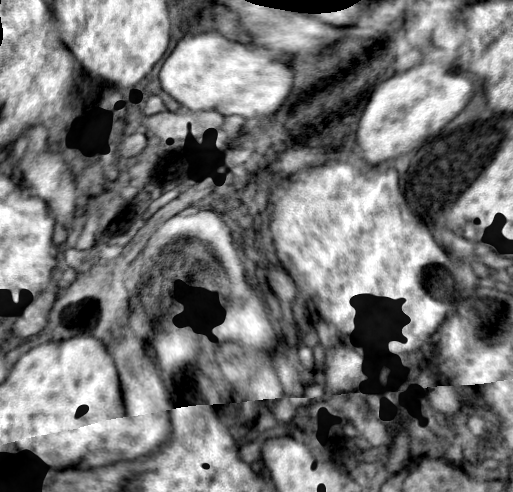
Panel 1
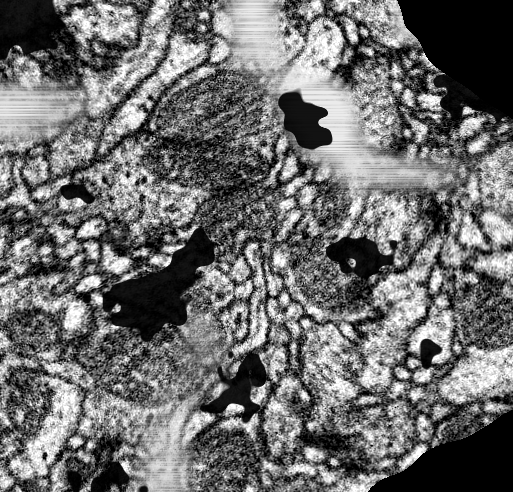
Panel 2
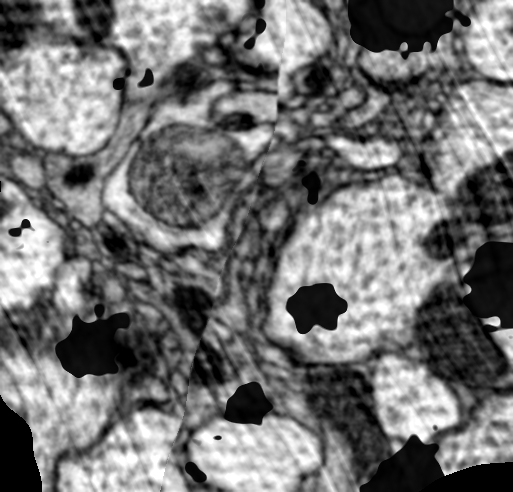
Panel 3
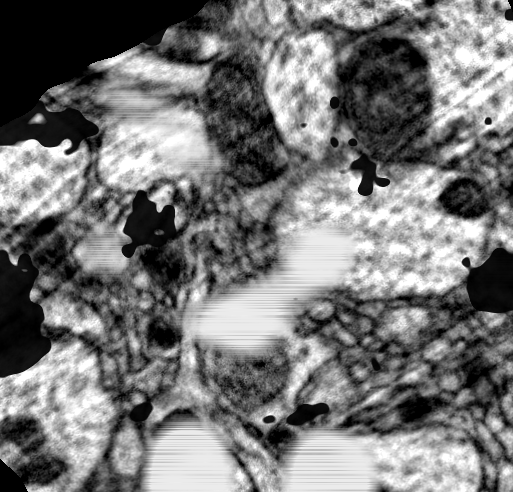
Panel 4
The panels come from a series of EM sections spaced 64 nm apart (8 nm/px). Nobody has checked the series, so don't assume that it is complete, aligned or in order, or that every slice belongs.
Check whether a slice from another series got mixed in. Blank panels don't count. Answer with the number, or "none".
2

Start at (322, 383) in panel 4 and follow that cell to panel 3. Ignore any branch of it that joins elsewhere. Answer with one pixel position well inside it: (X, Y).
(241, 109)

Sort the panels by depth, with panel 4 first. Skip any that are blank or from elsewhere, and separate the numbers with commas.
4, 1, 3

